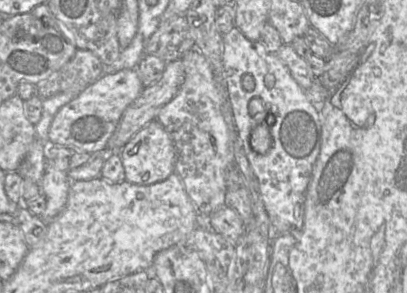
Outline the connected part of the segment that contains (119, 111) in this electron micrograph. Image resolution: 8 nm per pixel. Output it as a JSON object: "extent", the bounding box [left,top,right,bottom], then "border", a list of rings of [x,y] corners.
{"extent":[49,69,143,155],"border":[[[137,69],[102,74],[57,112],[49,129],[50,145],[76,148],[92,155],[105,152],[108,140],[115,132],[124,111],[139,97],[143,89]]]}

